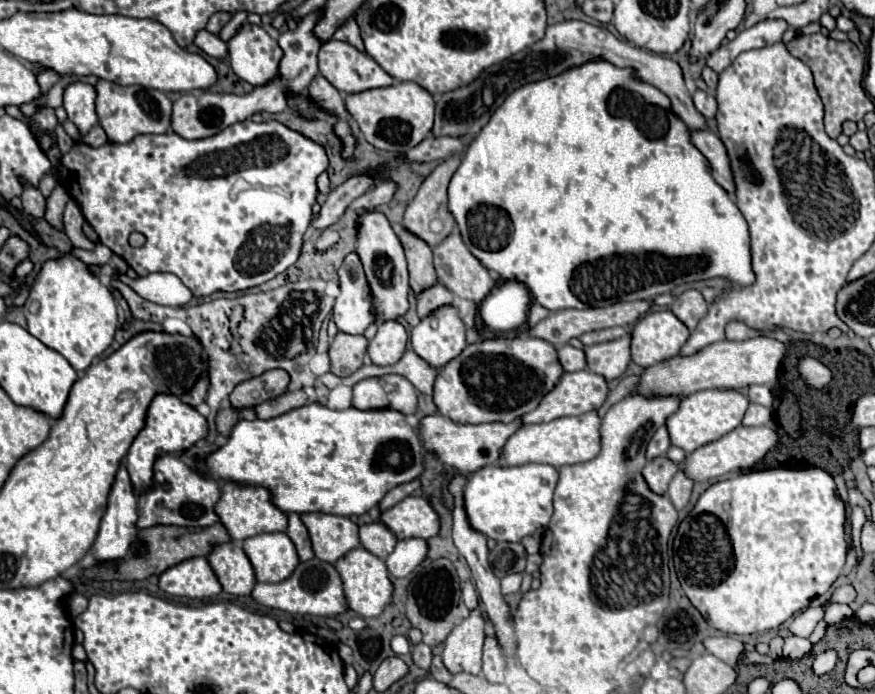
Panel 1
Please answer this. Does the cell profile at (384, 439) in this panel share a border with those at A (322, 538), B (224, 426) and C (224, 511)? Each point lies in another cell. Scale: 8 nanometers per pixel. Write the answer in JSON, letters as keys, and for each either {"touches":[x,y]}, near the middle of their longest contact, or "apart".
{"A":{"touches":[328,513]},"B":{"touches":[233,428]},"C":{"touches":[258,485]}}

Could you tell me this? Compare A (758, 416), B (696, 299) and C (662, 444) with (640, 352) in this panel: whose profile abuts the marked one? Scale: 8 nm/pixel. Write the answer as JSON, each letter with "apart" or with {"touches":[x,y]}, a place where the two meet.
{"A":"apart","B":{"touches":[679,319]},"C":"apart"}

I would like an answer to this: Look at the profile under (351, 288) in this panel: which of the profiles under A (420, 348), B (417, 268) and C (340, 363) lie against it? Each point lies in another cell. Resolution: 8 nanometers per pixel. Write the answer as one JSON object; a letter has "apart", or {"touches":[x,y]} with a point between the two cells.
{"A":"apart","B":"apart","C":{"touches":[351,334]}}

